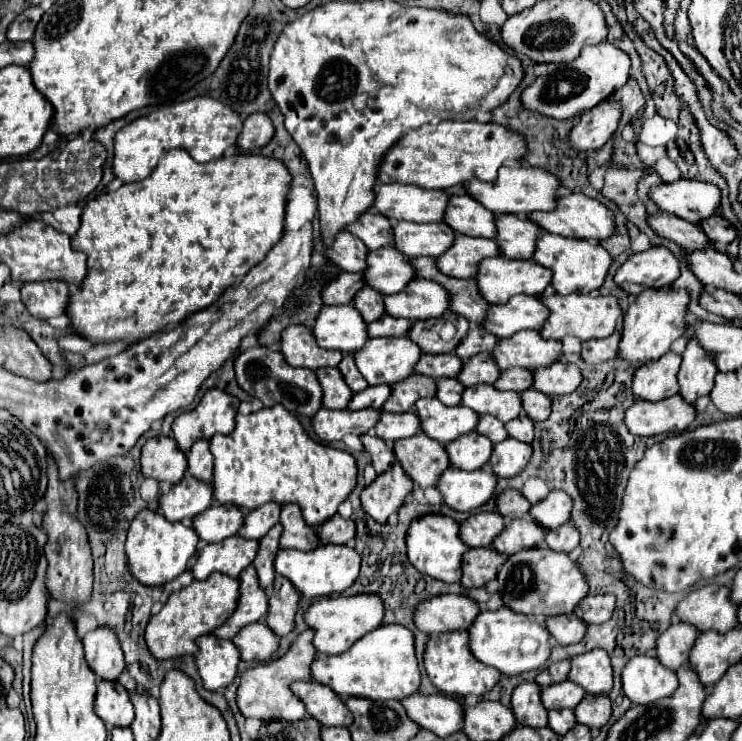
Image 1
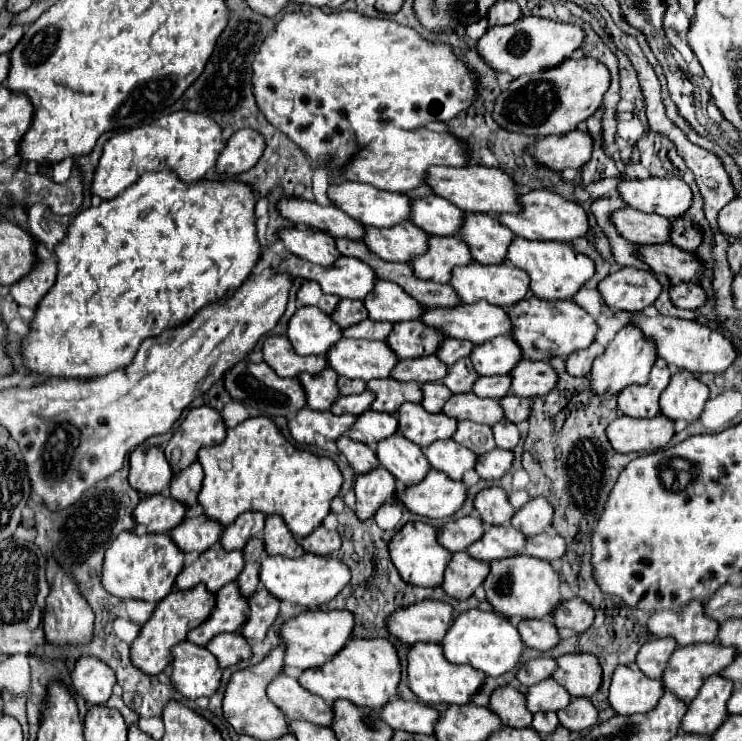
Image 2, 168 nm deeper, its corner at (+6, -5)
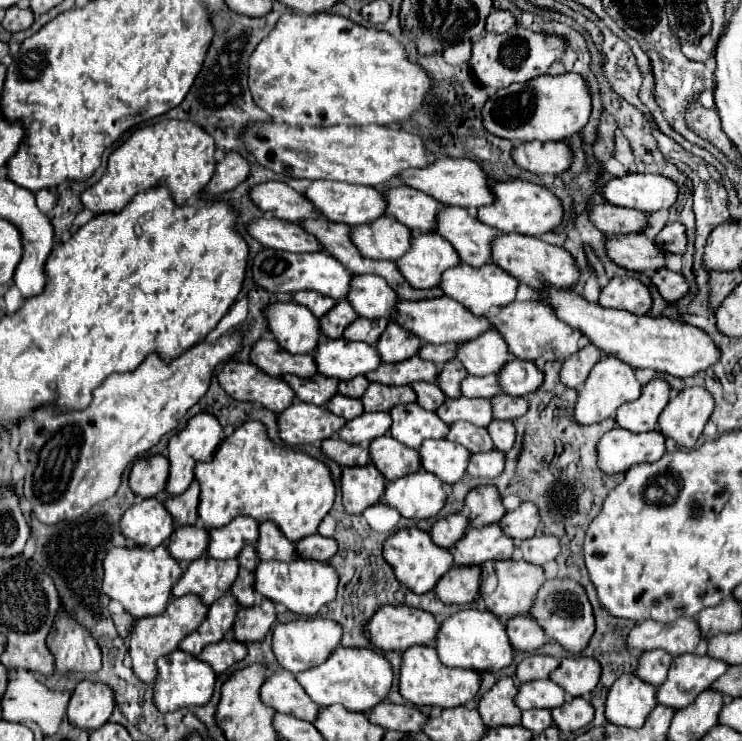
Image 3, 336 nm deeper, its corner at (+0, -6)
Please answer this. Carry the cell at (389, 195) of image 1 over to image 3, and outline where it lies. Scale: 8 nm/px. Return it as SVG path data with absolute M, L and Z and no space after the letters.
M314 180L304 196L332 222L342 222L350 226L360 226L360 224L370 224L378 220L380 216L386 214L388 202L384 194L372 186L356 186L356 184L346 184L346 182L328 182L328 180Z

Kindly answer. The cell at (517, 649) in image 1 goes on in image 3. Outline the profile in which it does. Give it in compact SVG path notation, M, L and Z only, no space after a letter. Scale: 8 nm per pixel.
M474 608L456 612L442 622L436 636L436 652L450 668L470 668L478 672L498 672L514 662L514 648L506 634L506 626L492 612L478 612Z

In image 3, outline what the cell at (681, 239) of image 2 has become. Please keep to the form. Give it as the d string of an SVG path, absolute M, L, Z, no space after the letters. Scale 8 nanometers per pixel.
M680 222L666 224L666 226L662 228L662 232L656 236L656 244L658 244L662 250L666 250L666 252L684 254L684 252L686 252L686 244L688 244L686 226L682 226Z

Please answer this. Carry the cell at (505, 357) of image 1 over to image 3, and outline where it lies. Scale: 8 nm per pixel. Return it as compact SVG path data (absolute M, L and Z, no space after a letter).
M490 330L486 336L478 336L478 340L460 344L458 360L464 364L468 374L488 376L502 370L502 366L510 360L510 350L502 336L498 336L496 330Z

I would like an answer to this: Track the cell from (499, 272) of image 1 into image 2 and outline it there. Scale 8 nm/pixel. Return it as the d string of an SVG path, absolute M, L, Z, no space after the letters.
M476 261L468 263L468 265L460 265L452 269L452 279L450 285L454 287L456 295L460 297L462 303L476 303L480 299L492 303L492 305L500 305L500 307L510 307L512 303L518 303L520 299L526 297L528 289L530 289L530 279L524 271L520 271L518 267L512 267L508 263L498 263L498 265L480 265Z

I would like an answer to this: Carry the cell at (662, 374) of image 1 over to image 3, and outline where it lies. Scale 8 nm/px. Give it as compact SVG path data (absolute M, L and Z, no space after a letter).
M654 378L650 380L644 388L642 388L642 396L638 400L632 400L630 404L622 404L622 408L618 408L616 412L616 424L620 428L632 430L632 432L650 432L658 428L658 416L664 410L664 406L670 400L670 384L666 380Z

